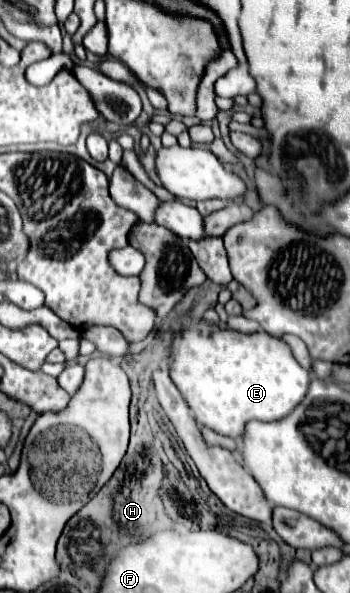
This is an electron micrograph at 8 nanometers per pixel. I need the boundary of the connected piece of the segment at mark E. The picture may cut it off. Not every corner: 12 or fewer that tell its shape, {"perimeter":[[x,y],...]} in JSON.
{"perimeter":[[184,313],[170,377],[196,421],[240,439],[302,401],[284,339]]}

